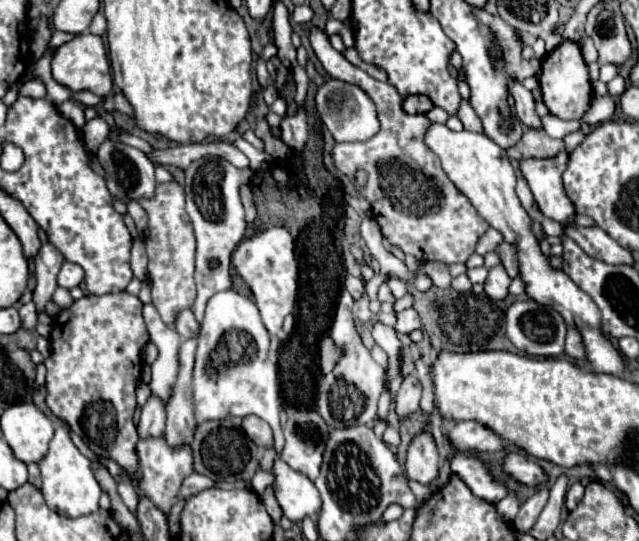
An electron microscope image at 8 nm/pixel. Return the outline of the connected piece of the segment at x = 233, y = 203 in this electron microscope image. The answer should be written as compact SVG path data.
M208 155L208 157L200 157L192 161L192 165L184 173L186 173L186 181L184 181L186 211L194 223L194 233L196 233L196 243L198 243L196 275L194 275L198 297L192 305L192 311L194 311L196 321L202 323L204 307L208 299L218 291L232 289L230 257L246 231L244 209L240 203L238 189L242 183L248 181L250 169L238 169L222 157Z

